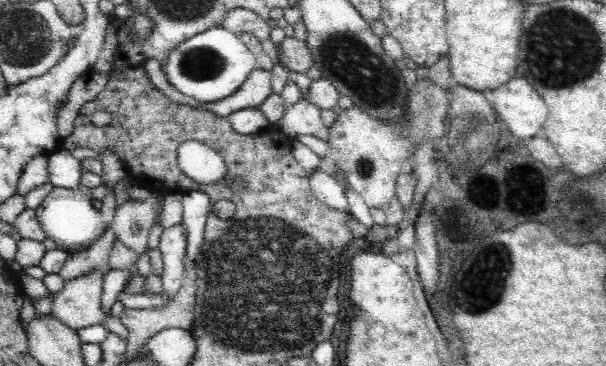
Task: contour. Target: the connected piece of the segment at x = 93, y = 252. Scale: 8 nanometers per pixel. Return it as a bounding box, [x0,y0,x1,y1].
[58,227,115,281]

